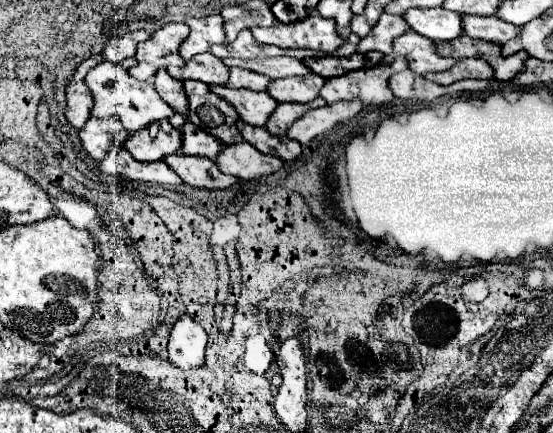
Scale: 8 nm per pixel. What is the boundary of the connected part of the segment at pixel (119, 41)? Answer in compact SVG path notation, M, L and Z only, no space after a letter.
M136 30L136 32L128 32L128 34L122 34L114 40L110 40L104 48L104 56L114 62L114 64L120 64L124 58L128 56L134 56L136 54L136 44L142 42L142 40L148 40L150 34L142 32L142 30Z

